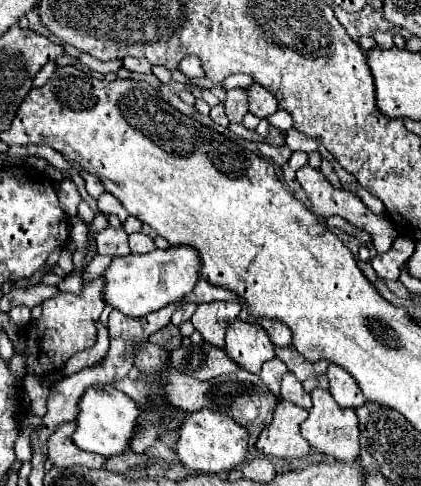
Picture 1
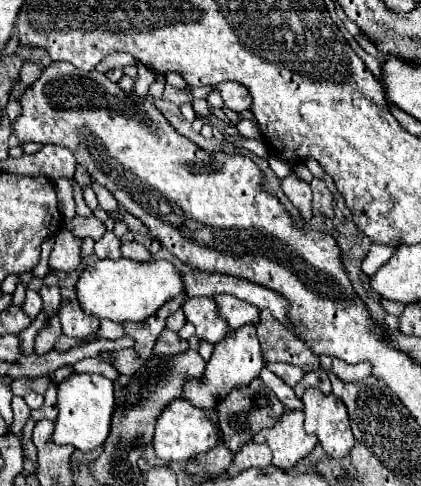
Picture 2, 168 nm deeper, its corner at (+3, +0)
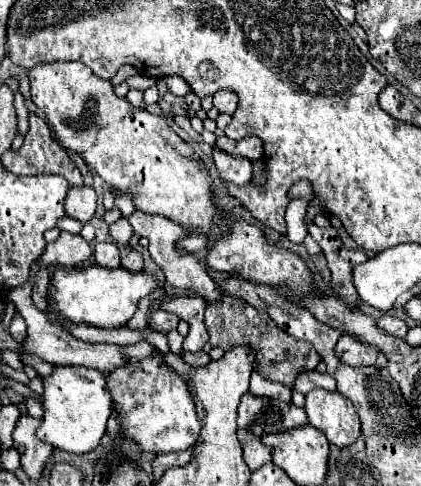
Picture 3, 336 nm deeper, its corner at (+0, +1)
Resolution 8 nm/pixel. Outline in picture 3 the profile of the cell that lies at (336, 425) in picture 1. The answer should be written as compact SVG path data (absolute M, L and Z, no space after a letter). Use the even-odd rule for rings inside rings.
M313 389L307 393L305 411L309 423L321 431L329 443L337 447L349 447L361 435L359 415L349 399L339 395L337 391Z

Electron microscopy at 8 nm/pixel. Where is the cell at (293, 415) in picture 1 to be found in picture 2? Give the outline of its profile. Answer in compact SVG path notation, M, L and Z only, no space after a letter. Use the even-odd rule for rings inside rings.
M288 412L272 428L254 436L254 442L268 444L272 450L272 464L276 468L292 468L298 460L308 456L316 446L316 436L308 436L302 428L304 412Z

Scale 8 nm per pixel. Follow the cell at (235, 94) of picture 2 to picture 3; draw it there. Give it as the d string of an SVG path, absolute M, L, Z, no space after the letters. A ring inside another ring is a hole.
M219 91L213 95L213 107L219 113L233 113L237 107L237 95L233 91Z

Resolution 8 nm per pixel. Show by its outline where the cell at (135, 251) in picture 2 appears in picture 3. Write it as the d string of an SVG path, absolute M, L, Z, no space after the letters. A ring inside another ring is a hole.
M121 247L121 265L127 271L135 271L139 273L143 269L143 257L139 251L131 249L131 247Z

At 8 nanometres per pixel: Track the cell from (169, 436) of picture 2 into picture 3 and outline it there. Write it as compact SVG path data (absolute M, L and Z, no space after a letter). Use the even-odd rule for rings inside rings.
M155 351L143 359L127 359L123 367L117 367L107 375L105 387L113 399L113 411L117 413L123 435L135 441L141 451L183 451L197 441L201 423L195 403L185 381L165 365L163 353Z

